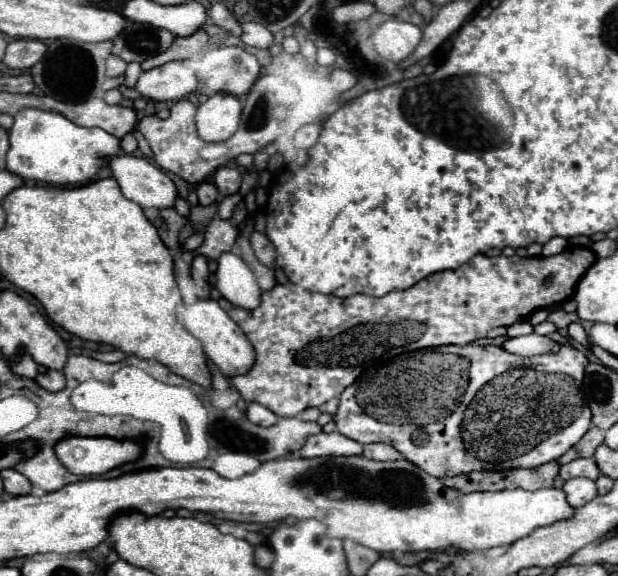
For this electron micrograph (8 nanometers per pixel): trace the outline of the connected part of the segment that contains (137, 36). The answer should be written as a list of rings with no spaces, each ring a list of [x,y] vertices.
[[[128,24],[114,40],[112,54],[124,62],[144,62],[170,48],[174,36],[168,30]]]

